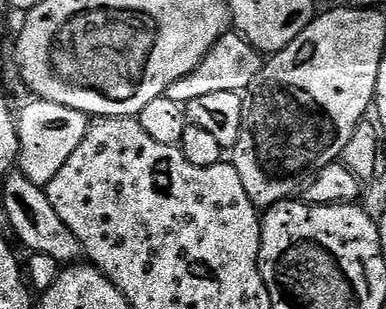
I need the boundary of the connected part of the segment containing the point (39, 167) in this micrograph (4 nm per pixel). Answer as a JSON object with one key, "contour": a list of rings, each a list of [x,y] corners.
{"contour":[[[32,100],[24,111],[19,112],[16,124],[16,131],[20,137],[19,173],[34,184],[47,187],[48,183],[58,176],[58,172],[62,172],[66,160],[70,160],[70,156],[78,152],[78,144],[82,144],[89,125],[88,115],[74,108]]]}

